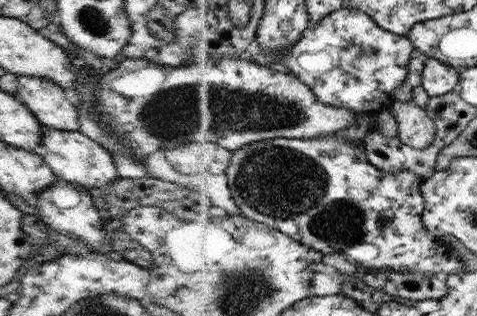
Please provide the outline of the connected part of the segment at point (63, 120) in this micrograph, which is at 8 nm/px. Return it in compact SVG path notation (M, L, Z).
M18 76L18 95L43 127L59 131L79 131L77 109L69 102L64 89L46 77Z

